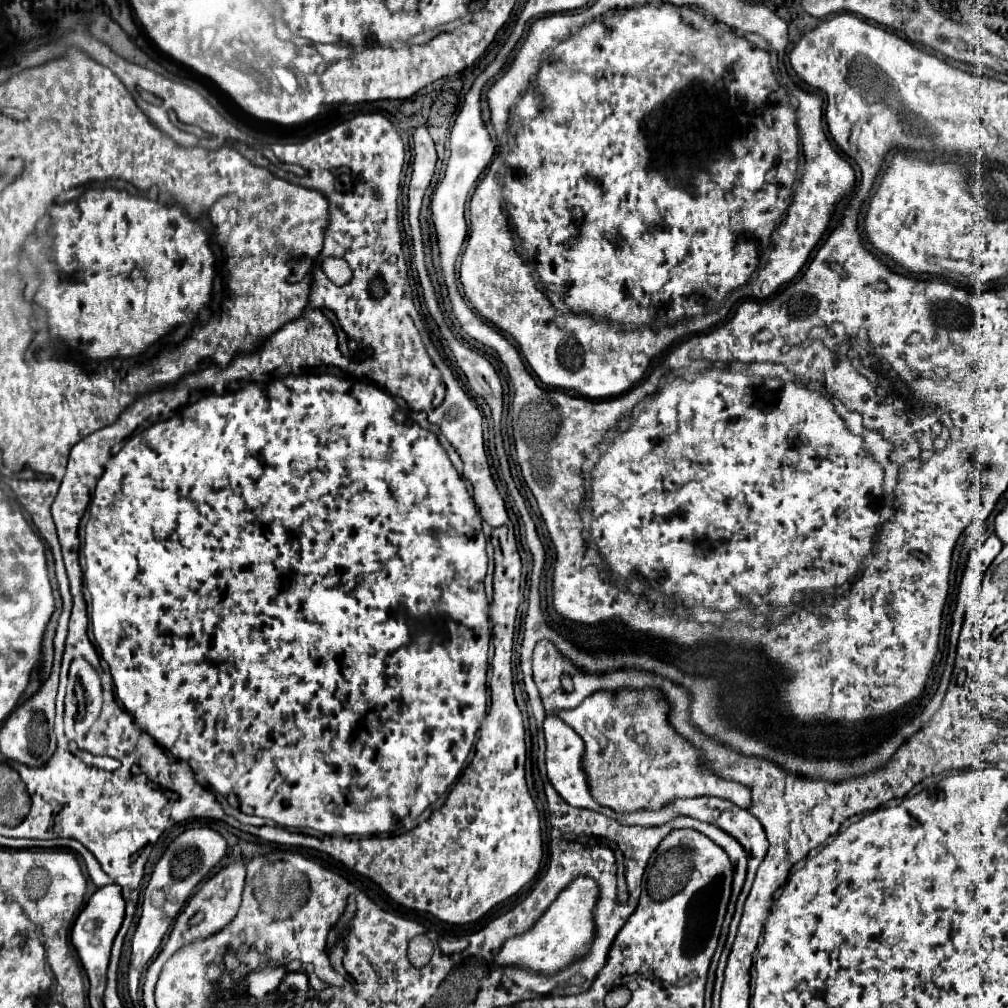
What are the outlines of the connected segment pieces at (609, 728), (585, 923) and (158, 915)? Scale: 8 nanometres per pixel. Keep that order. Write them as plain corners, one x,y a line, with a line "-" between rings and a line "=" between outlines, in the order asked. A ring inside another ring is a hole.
625,690
621,694
593,694
593,698
585,698
577,706
577,710
565,710
559,718
569,724
585,742
585,758
583,766
589,774
589,786
593,798
601,806
609,806
617,812
633,812
641,808
665,806
665,802
673,802
673,798
695,798
695,796
717,796
725,800
733,800
741,808
749,808
749,790
737,782
727,782
723,778
713,778
705,766
701,766
701,758
697,758
697,750
689,746
673,728
667,724
667,702
659,698
655,690
649,694
=
577,876
573,882
561,890
561,894
555,898
555,902
543,912
543,916
523,934
517,934
515,938
507,938
499,950
499,954
493,958
495,966
515,966
521,970
529,970
535,974
553,976
553,962
557,962
557,968
567,968
573,962
579,962
591,948
595,938
595,922
593,912
599,898
599,886
589,876
-
553,954
563,954
561,960
553,960
=
193,828
179,834
161,860
155,864
155,870
151,874
151,880
143,894
143,914
137,924
137,930
131,940
131,959
129,963
128,989
132,1001
140,1005
139,985
141,976
151,962
151,958
157,954
163,936
167,934
171,924
174,923
177,914
185,906
185,900
195,892
197,884
211,872
211,868
225,856
227,842
221,834
217,834
211,828

